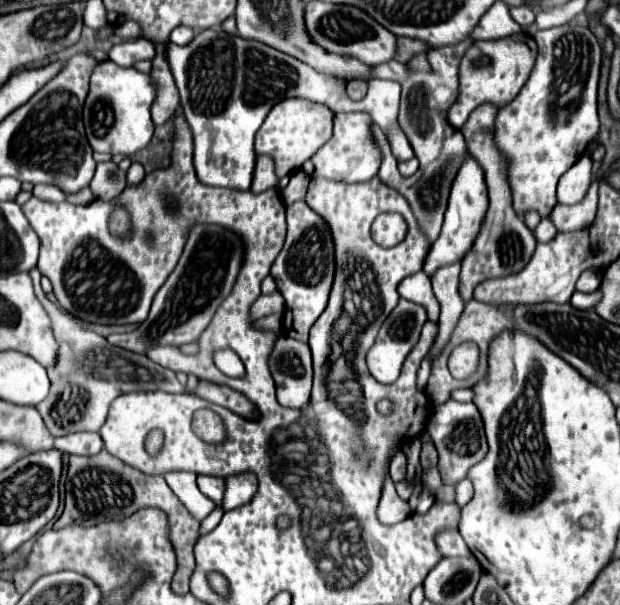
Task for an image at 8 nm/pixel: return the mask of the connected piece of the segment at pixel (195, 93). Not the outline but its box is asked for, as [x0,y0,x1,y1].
[165,27,357,191]

